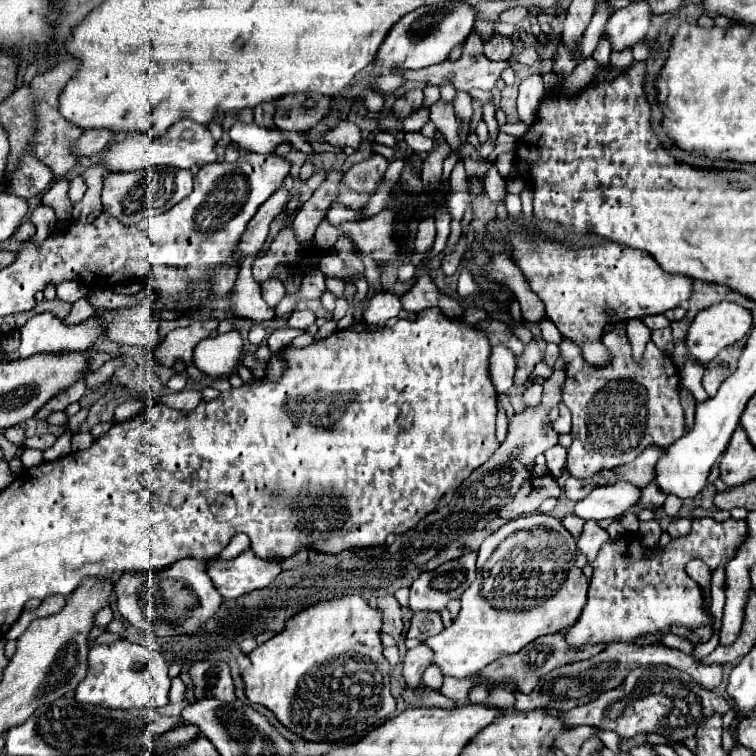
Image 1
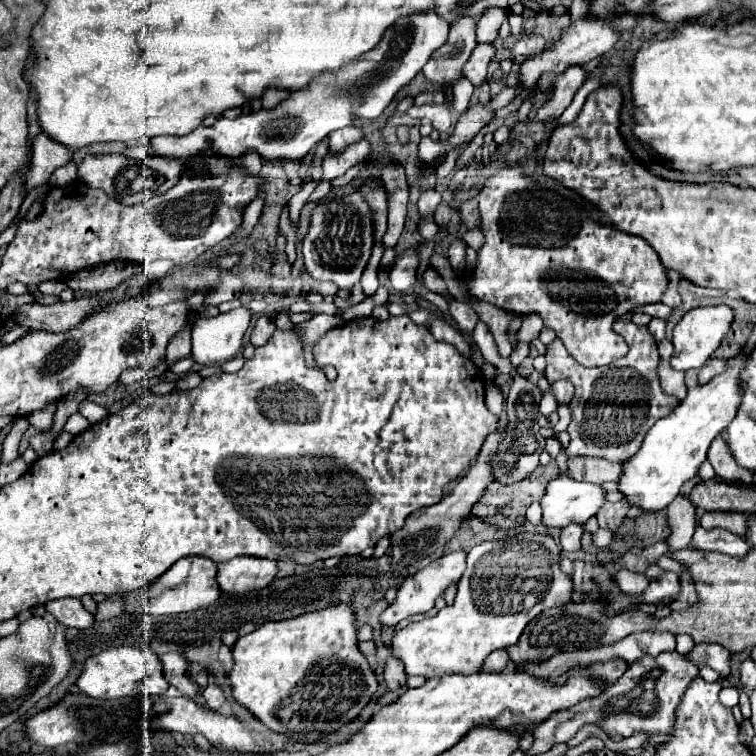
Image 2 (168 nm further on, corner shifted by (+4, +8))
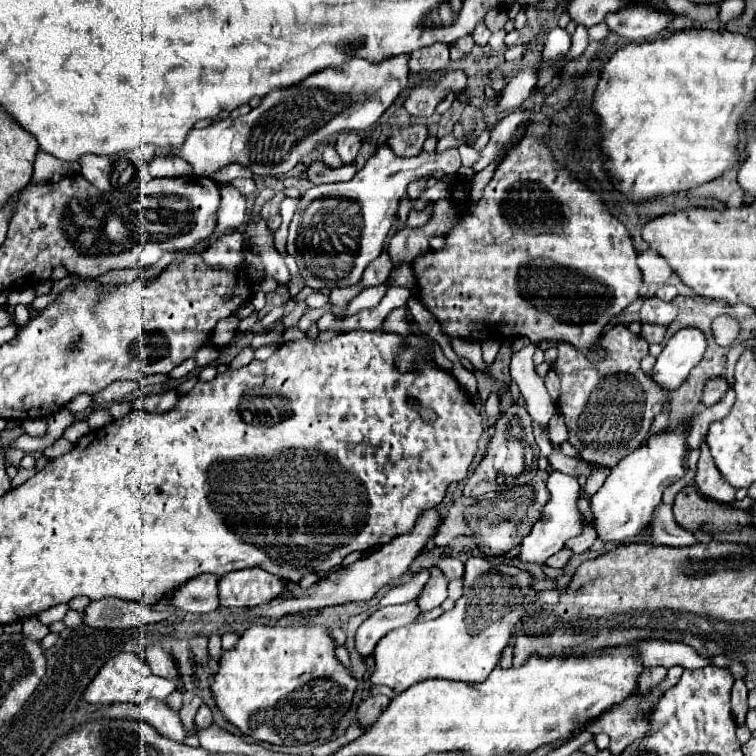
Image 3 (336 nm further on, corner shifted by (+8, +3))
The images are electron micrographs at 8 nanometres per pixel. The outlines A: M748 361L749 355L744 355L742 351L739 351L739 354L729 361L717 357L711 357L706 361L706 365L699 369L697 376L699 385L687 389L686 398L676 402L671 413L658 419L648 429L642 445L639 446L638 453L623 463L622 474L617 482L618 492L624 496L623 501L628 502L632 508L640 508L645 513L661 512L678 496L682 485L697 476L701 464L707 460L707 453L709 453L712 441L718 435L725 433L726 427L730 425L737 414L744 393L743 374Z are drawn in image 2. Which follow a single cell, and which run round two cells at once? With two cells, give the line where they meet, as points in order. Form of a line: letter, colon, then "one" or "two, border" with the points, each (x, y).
A: two, border (727, 361), (725, 370), (712, 377), (706, 383), (699, 385)

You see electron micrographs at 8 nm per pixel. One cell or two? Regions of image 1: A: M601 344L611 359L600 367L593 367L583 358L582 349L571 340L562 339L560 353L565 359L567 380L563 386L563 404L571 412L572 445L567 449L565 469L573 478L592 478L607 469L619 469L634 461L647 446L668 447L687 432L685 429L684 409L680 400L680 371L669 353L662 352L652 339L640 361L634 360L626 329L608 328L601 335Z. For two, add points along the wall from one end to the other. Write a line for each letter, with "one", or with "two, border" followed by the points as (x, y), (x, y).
A: one

